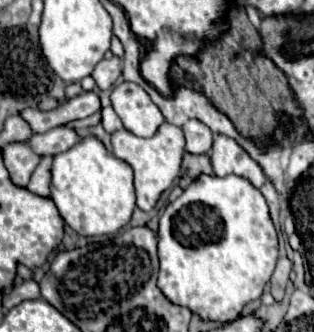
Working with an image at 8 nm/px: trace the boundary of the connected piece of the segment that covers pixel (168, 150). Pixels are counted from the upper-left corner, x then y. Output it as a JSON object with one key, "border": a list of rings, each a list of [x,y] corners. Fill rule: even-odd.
{"border":[[[164,122],[152,138],[138,138],[136,134],[128,132],[126,128],[116,130],[112,134],[112,152],[116,158],[130,164],[130,168],[134,170],[134,188],[136,188],[136,198],[138,198],[136,206],[140,210],[148,212],[154,208],[160,194],[164,190],[168,190],[172,186],[174,178],[178,178],[178,174],[180,174],[180,162],[182,162],[182,154],[184,154],[182,128],[174,126],[170,122]]]}

